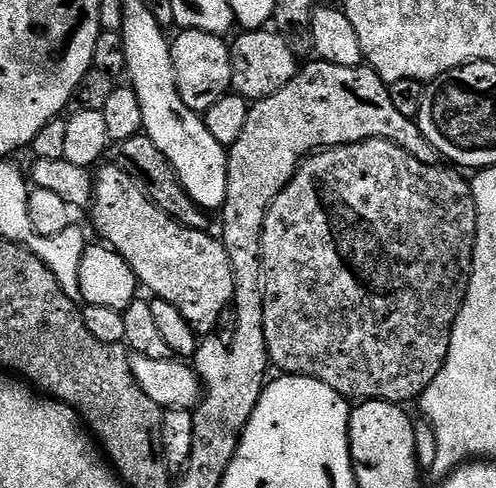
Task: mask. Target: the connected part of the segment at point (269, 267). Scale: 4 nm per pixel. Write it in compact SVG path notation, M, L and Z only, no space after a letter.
M368 138L365 142L356 142L350 146L334 146L314 152L302 162L295 176L271 204L267 220L263 220L261 237L261 287L265 293L263 332L270 363L276 369L277 366L281 369L278 371L289 376L319 380L350 400L410 404L409 402L416 403L420 399L421 393L429 387L431 380L435 380L435 376L439 376L447 360L447 352L451 348L451 332L471 284L477 213L470 179L464 176L466 177L464 173L441 164L423 164L415 160L411 152L382 138Z

